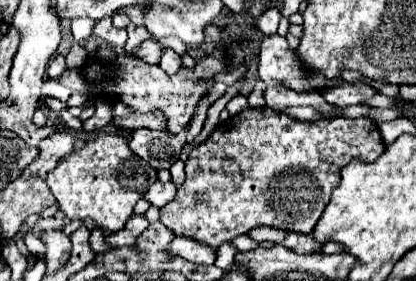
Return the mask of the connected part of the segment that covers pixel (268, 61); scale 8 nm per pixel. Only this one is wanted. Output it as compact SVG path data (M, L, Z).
M263 35L259 49L259 77L269 85L287 87L293 91L309 91L321 87L335 87L341 79L323 81L321 77L311 77L297 65L295 53L289 49L285 37L281 35Z

